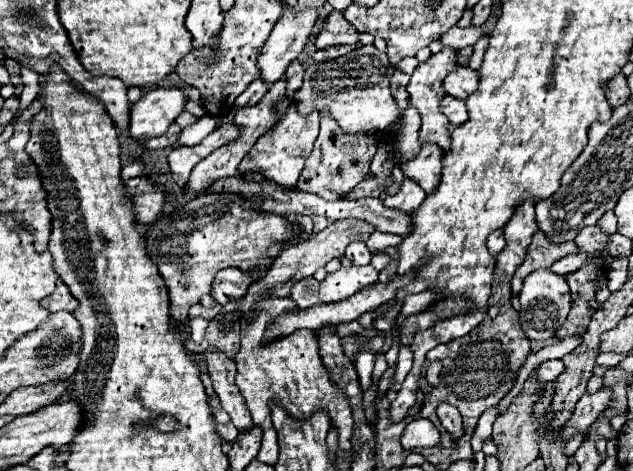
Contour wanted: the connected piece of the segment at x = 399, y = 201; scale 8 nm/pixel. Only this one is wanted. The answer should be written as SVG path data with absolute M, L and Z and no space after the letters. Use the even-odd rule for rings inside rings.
M405 177L400 186L400 192L396 196L386 196L384 204L388 208L396 208L406 214L412 214L416 208L420 208L420 204L424 202L424 196L426 192L418 184L414 184L412 180Z

